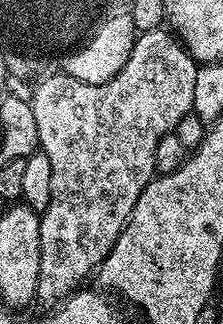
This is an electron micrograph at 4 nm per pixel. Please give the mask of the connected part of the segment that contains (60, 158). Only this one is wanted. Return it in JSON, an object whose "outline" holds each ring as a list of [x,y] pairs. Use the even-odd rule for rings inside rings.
{"outline":[[[158,27],[144,30],[134,40],[133,50],[123,63],[123,71],[115,75],[107,83],[83,83],[63,71],[57,71],[54,77],[45,75],[36,82],[33,89],[31,104],[35,111],[35,127],[39,127],[39,149],[51,159],[51,203],[41,213],[41,226],[39,227],[39,287],[37,288],[37,301],[40,304],[56,306],[65,300],[71,293],[77,292],[92,278],[93,274],[101,268],[101,264],[107,259],[107,255],[115,247],[119,235],[127,227],[131,219],[131,211],[135,211],[135,203],[139,203],[139,195],[147,187],[147,183],[155,176],[155,147],[159,147],[159,139],[163,135],[174,132],[177,124],[184,116],[193,112],[193,100],[195,99],[195,79],[197,78],[198,62],[194,61],[192,55],[188,53],[185,46],[168,28]]]}

